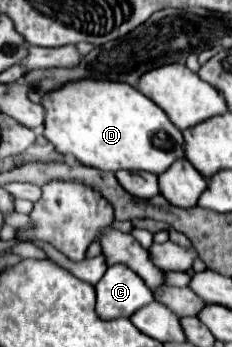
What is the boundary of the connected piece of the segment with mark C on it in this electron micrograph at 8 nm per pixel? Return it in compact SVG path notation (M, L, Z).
M123 264L109 266L105 276L95 284L97 290L97 316L101 320L131 318L143 306L155 302L153 292L143 280L123 268Z

